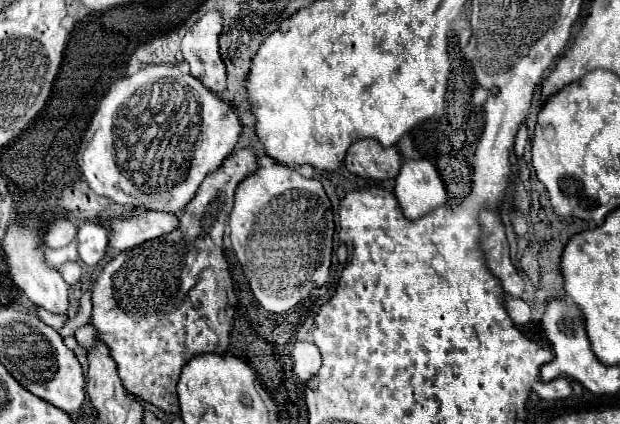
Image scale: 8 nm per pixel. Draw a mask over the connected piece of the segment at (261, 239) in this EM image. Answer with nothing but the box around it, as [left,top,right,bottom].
[229,163,335,311]

